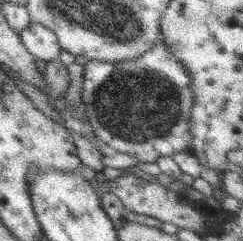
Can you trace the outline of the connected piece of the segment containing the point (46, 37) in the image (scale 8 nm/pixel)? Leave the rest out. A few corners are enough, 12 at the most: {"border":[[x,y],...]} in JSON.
{"border":[[31,22],[19,33],[36,60],[50,61],[60,55],[56,34]]}

